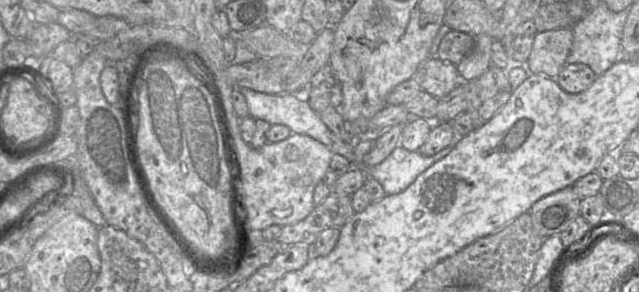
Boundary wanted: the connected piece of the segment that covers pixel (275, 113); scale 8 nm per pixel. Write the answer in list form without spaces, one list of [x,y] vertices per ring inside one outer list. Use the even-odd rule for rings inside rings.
[[[242,87],[238,88],[244,95],[248,105],[249,115],[255,120],[261,119],[270,125],[281,124],[287,126],[292,133],[307,135],[323,145],[325,145],[333,154],[344,156],[351,164],[354,164],[354,143],[344,142],[333,134],[305,99],[303,94],[281,93],[266,94]]]

